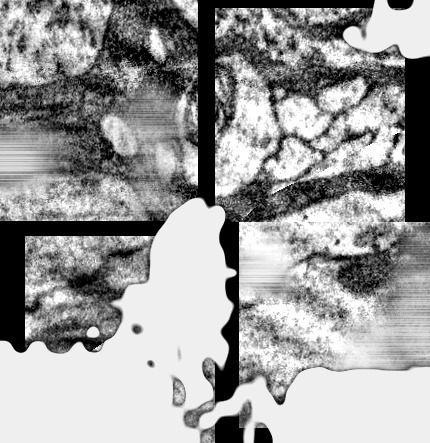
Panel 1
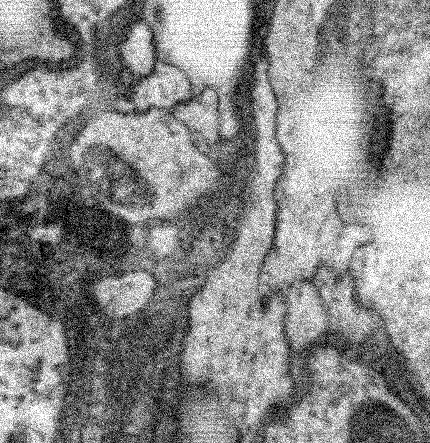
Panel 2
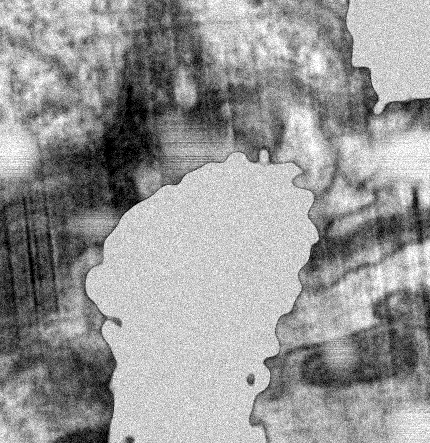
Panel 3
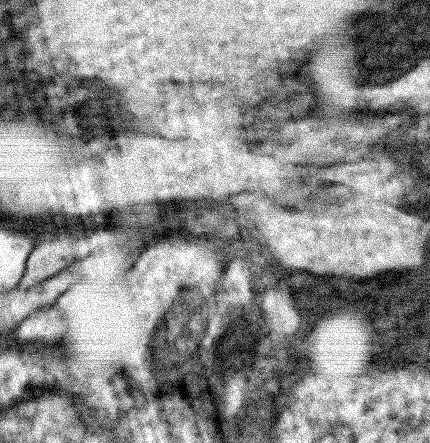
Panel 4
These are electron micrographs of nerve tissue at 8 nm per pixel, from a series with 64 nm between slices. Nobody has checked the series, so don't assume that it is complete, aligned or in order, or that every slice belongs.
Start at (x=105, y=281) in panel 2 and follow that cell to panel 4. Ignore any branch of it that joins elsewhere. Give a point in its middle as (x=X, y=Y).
(x=282, y=315)

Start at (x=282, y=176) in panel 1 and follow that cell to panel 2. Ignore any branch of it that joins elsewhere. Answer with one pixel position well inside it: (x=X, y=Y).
(x=201, y=113)

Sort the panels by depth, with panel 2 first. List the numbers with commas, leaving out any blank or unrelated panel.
2, 3, 4, 1

